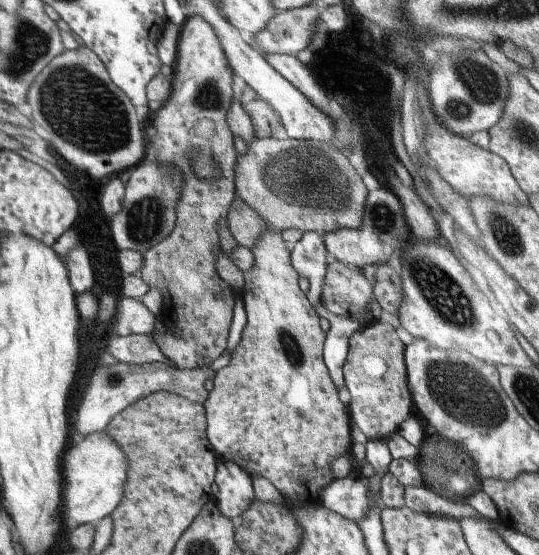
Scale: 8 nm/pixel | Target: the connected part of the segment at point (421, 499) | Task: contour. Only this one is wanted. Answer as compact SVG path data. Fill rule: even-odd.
M403 484L403 498L406 507L418 514L434 514L459 521L462 518L480 518L481 515L462 500L442 497L428 488Z

